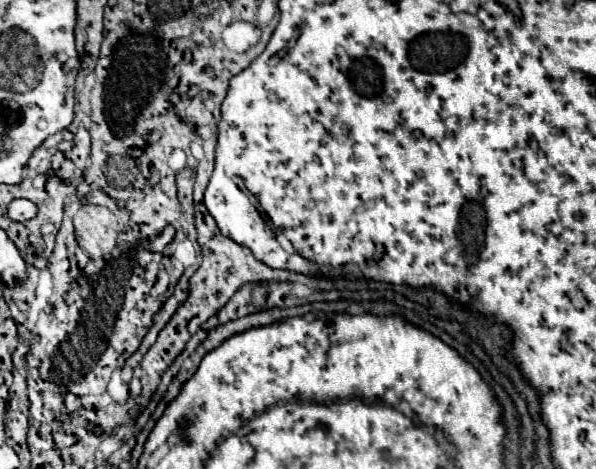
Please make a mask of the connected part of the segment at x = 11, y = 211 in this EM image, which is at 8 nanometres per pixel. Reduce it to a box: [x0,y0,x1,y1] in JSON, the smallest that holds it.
[7,200,37,222]

